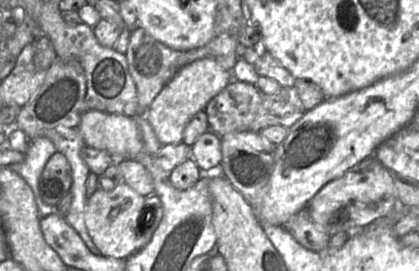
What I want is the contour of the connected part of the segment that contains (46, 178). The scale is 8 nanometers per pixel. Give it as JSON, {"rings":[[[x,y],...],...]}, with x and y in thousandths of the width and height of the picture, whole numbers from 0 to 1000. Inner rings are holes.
{"rings":[[[134,561],[112,594],[93,664],[95,720],[117,756],[138,756],[169,705],[174,642],[158,576]]]}

